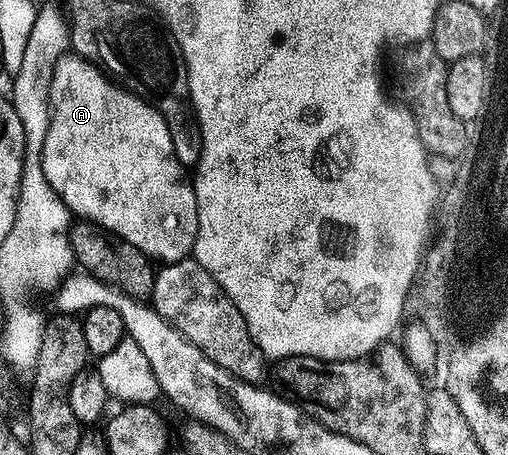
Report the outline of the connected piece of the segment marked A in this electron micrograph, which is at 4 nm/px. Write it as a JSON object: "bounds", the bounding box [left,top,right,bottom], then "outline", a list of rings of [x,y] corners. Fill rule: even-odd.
{"bounds":[43,54,199,262],"outline":[[[74,54],[62,56],[55,63],[53,70],[53,82],[49,97],[51,121],[49,130],[45,134],[45,146],[43,147],[43,169],[45,178],[49,178],[49,186],[53,186],[53,190],[57,190],[57,194],[63,199],[67,209],[76,217],[97,224],[107,232],[112,232],[114,236],[120,236],[125,242],[137,246],[137,250],[141,250],[152,261],[170,262],[188,259],[192,255],[199,229],[197,226],[197,198],[195,197],[194,183],[189,179],[188,169],[177,158],[177,154],[173,154],[173,138],[169,138],[169,126],[165,122],[165,118],[161,118],[155,105],[150,104],[147,100],[142,100],[140,96],[128,92],[126,88],[116,83],[98,63],[92,62],[82,55],[79,56],[74,56]]]}

